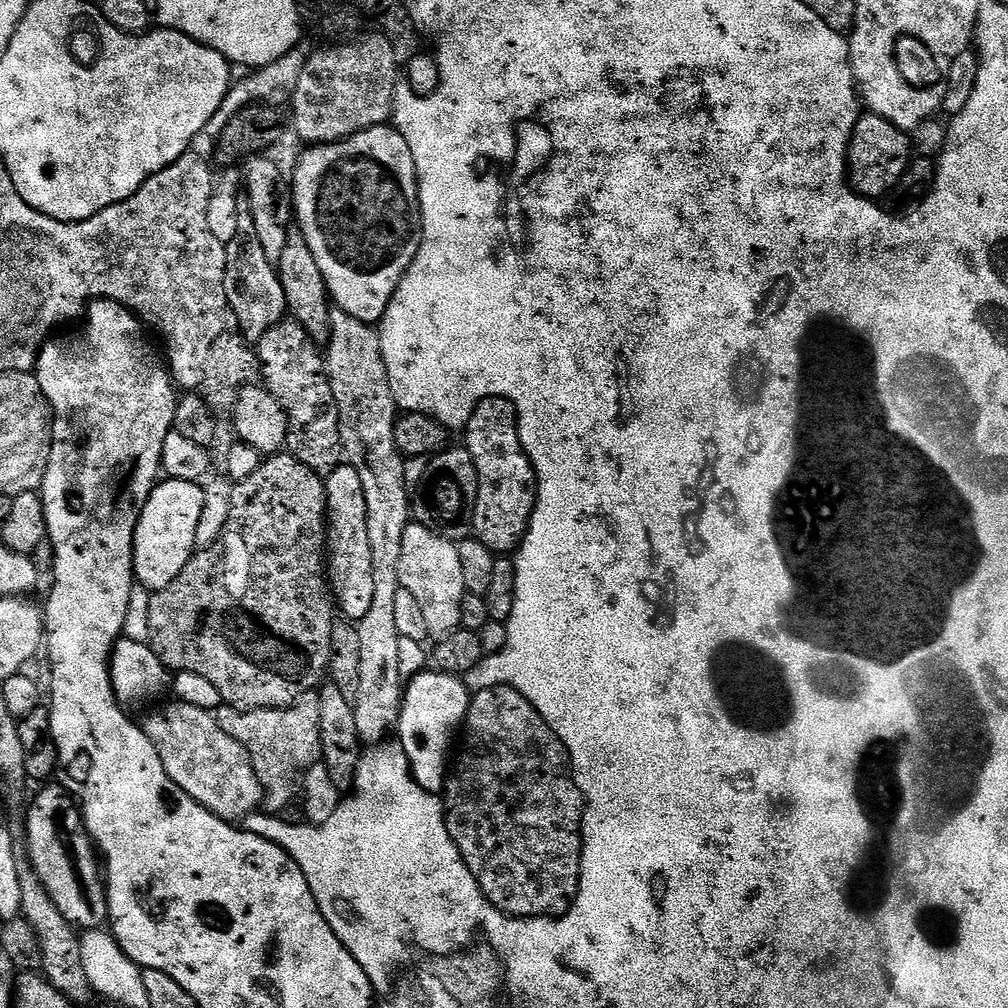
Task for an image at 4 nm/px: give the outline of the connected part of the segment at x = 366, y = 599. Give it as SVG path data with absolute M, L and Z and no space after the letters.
M341 462L324 480L324 489L328 499L328 527L326 529L326 571L328 582L334 597L334 604L348 622L359 622L370 614L370 606L374 606L374 554L368 529L368 511L366 510L366 494L362 490L362 478L358 478L358 470L354 470L347 462Z

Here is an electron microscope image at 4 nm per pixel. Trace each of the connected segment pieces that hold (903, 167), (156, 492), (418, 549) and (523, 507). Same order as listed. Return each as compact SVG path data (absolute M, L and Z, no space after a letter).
M864 114L860 121L855 121L854 129L850 134L850 145L848 147L848 174L853 188L862 196L868 197L873 202L883 201L883 196L888 196L897 187L904 183L909 168L912 167L914 159L914 145L909 133L902 131L898 126L886 122L886 118Z
M165 479L152 489L146 506L140 512L136 537L132 543L132 553L134 554L132 571L139 587L147 588L149 593L161 592L163 588L170 586L170 582L174 582L174 578L178 578L178 574L182 574L182 570L192 561L193 555L197 551L198 522L202 518L206 495L205 489L203 487L200 489L200 487L201 485L197 482Z
M409 523L406 534L402 534L402 558L398 562L398 578L400 579L401 588L410 590L410 594L414 594L414 599L417 600L418 606L422 606L422 614L426 614L429 637L451 638L461 631L466 589L460 549L453 541L447 540L439 532L431 532L424 524Z
M485 396L481 404L474 410L463 436L465 440L463 443L478 470L478 502L472 523L475 539L482 541L494 554L515 553L524 543L524 535L527 534L528 528L531 526L532 515L536 509L538 489L536 471L522 446L516 407L503 396Z

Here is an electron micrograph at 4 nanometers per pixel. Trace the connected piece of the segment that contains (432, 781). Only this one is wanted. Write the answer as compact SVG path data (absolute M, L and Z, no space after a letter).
M425 670L411 679L404 693L404 703L400 705L399 745L410 762L412 777L418 786L433 794L445 791L446 777L450 772L448 751L452 748L452 735L455 732L457 735L468 719L470 691L458 677L439 670Z

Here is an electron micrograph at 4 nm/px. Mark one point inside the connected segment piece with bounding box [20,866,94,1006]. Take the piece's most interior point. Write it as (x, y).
(61, 951)

